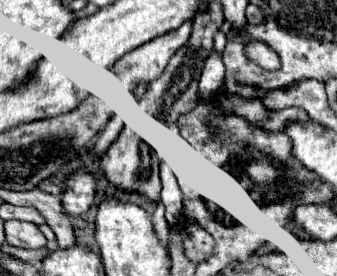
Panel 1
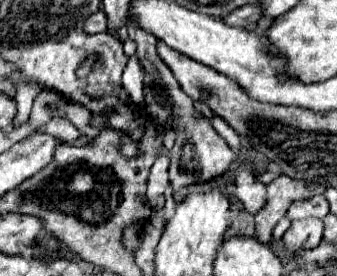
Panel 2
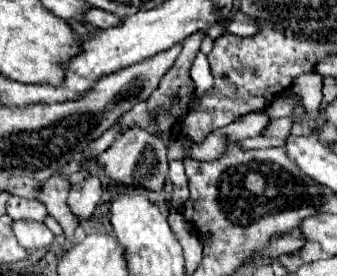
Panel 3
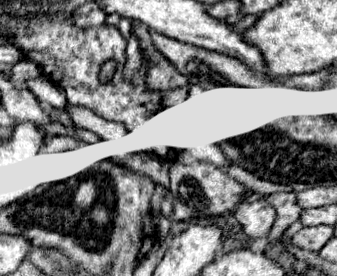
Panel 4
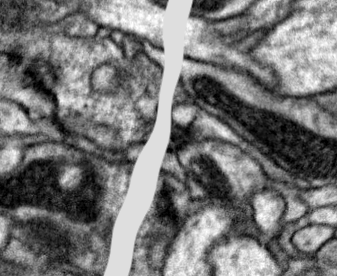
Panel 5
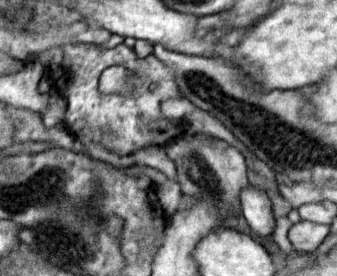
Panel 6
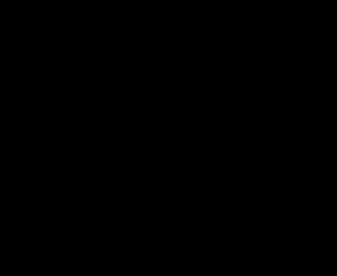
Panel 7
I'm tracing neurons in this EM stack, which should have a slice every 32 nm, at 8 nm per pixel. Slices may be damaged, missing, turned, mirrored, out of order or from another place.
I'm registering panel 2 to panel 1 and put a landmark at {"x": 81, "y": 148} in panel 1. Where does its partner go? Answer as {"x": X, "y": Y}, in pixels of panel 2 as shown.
{"x": 247, "y": 135}

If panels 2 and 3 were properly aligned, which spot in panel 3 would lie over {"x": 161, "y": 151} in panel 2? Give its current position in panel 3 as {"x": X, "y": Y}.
{"x": 175, "y": 151}

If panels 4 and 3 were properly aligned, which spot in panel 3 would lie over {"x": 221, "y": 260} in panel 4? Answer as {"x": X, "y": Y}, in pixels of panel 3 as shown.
{"x": 112, "y": 240}

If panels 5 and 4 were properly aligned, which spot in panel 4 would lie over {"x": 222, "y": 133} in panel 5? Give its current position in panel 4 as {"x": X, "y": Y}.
{"x": 215, "y": 160}

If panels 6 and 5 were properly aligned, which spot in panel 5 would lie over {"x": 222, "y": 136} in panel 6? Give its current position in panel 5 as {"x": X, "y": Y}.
{"x": 234, "y": 142}

